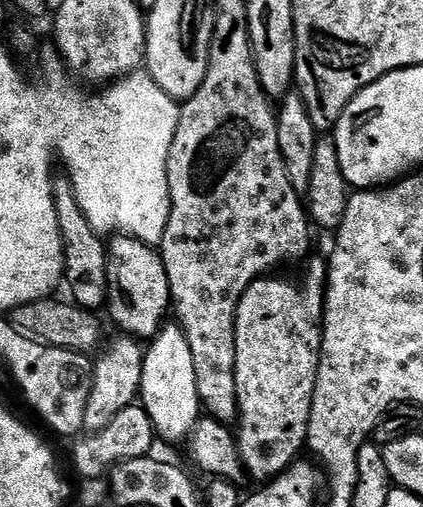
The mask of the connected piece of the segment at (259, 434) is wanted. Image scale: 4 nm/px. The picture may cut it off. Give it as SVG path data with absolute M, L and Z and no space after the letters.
M313 259L306 264L306 266L308 265L307 276L304 277L303 284L290 283L287 279L271 279L275 277L258 279L249 285L249 289L245 289L245 293L235 307L235 402L237 404L237 423L243 426L240 431L237 431L239 457L243 461L246 474L252 475L255 479L263 479L259 481L276 479L284 471L290 470L292 464L300 458L299 450L304 450L307 442L311 402L319 368L319 350L323 344L323 293L327 285L327 263L324 260Z

